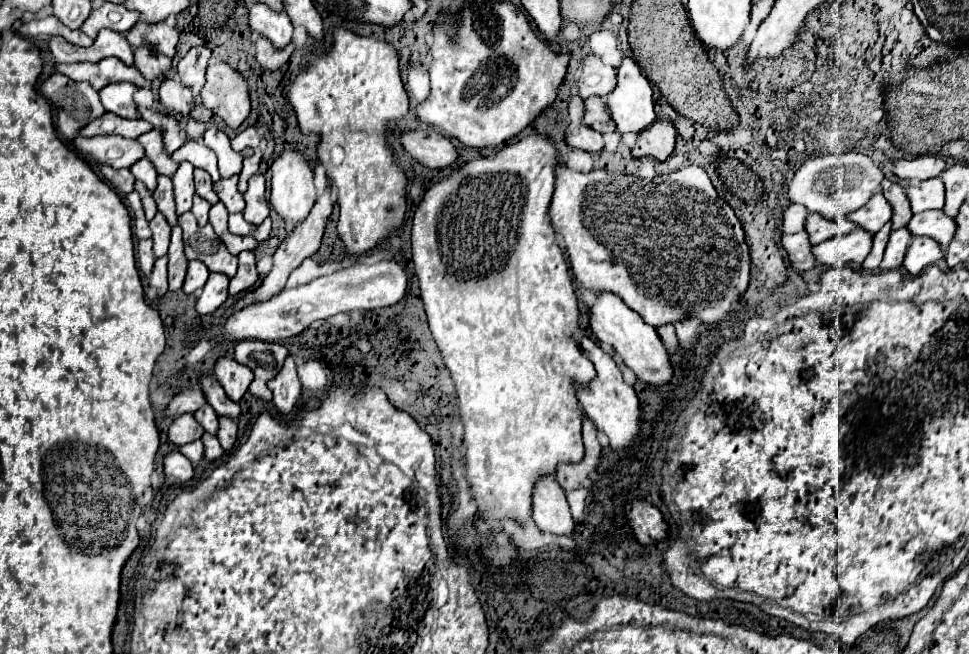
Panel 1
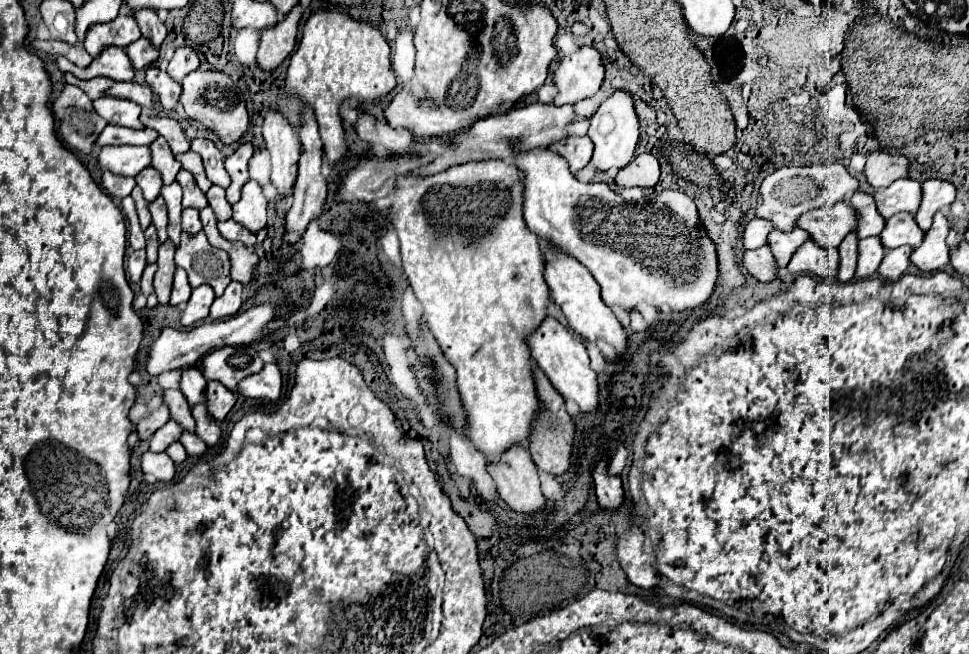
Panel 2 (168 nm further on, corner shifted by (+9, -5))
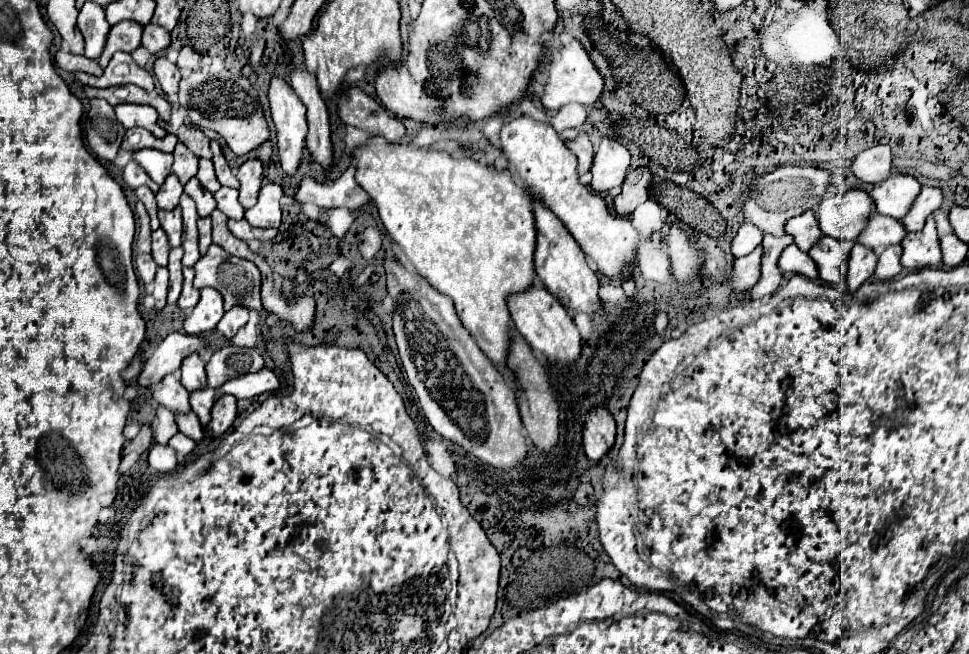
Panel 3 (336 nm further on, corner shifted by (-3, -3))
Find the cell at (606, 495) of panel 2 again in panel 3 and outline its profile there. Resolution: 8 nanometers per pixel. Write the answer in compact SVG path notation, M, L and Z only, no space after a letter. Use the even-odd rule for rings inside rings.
M594 407L584 417L584 431L582 443L584 451L592 461L598 461L602 455L610 451L616 437L616 423L614 417L606 407Z

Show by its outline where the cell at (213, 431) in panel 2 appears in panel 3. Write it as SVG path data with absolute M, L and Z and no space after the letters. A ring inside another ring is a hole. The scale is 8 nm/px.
M204 387L204 389L198 389L198 391L190 393L190 407L198 415L202 425L208 423L210 409L212 409L214 401L216 401L216 391L210 389L210 387Z

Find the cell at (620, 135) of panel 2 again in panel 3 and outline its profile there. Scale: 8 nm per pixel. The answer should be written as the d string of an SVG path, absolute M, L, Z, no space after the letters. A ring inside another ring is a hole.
M602 139L598 153L592 161L592 181L590 189L596 193L606 193L622 185L630 167L630 153L616 139Z

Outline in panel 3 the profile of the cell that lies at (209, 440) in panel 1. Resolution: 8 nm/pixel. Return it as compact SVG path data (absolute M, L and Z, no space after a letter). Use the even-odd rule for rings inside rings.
M192 411L190 413L176 413L176 425L178 425L180 433L188 435L190 439L194 439L194 441L204 439L204 429Z

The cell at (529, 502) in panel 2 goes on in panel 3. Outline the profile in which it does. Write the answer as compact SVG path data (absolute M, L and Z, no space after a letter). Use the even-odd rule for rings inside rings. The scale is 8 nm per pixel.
M384 259L384 271L386 271L386 287L388 295L394 301L394 335L400 351L402 365L406 369L408 381L414 387L418 401L422 405L422 411L428 419L428 423L434 427L436 433L440 433L444 439L450 439L458 445L462 445L468 453L476 455L480 461L498 467L508 469L518 465L526 457L528 445L526 437L522 433L522 421L516 405L514 389L504 381L502 373L494 367L494 363L480 351L472 335L462 327L452 301L432 289L428 281L420 279L416 273L402 267L396 259Z

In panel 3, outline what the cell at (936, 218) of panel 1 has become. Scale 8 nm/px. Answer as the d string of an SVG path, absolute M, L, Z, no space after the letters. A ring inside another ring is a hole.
M874 213L874 217L866 219L866 225L862 233L856 237L856 243L872 249L876 255L880 255L888 245L898 245L900 237L904 237L904 227L898 223L898 219L892 217L880 217Z

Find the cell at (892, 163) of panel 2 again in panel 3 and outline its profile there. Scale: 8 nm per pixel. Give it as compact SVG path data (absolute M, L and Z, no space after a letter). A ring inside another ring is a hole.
M876 145L876 147L870 147L866 151L860 151L854 157L850 171L860 183L876 185L876 183L884 181L884 177L890 177L890 173L892 173L890 147L888 145Z

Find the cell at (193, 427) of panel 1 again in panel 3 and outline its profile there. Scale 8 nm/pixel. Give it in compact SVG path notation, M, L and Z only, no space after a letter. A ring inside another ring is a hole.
M156 405L156 423L154 423L154 441L160 445L166 445L172 435L176 435L176 421L174 413L162 405Z

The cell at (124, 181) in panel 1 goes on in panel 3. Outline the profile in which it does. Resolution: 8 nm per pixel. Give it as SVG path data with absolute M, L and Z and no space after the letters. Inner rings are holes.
M130 159L128 165L124 167L124 183L130 189L136 189L140 185L146 185L146 187L152 189L152 193L158 193L158 185L148 177L148 173L134 159Z

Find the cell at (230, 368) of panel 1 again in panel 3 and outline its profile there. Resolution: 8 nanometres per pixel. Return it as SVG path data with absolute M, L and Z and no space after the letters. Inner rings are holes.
M220 397L220 399L216 399L216 403L212 407L212 419L204 427L204 431L210 433L212 439L222 437L228 431L228 427L234 423L234 419L236 419L236 399Z

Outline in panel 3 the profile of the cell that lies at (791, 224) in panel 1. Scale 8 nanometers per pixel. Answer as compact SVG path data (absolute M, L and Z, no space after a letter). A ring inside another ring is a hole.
M742 223L740 229L738 229L738 233L736 233L736 237L730 243L730 253L734 257L744 257L744 255L750 253L750 249L754 249L760 243L762 243L760 229L756 229L754 225Z

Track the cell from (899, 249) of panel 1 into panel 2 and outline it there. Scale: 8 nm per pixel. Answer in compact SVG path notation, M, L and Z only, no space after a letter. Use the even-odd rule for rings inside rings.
M868 237L868 239L860 239L860 265L856 269L856 279L868 279L872 277L880 263L884 261L884 245L880 241L880 237Z

